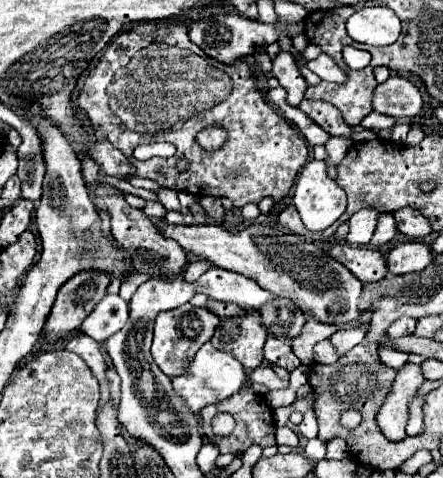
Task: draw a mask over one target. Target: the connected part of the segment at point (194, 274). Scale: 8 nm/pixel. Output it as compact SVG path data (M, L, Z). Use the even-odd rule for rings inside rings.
M196 261L196 263L190 263L190 267L184 271L184 279L186 279L188 283L194 283L208 267L210 267L208 261Z

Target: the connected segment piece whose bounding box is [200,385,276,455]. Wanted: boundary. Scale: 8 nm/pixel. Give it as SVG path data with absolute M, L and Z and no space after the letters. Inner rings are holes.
M248 385L242 387L242 391L230 395L230 399L224 399L224 401L218 401L218 403L214 403L214 405L204 407L204 409L200 411L200 425L202 425L202 429L204 429L204 437L206 437L210 443L214 443L216 447L220 447L222 453L242 455L252 443L258 443L258 445L262 445L262 447L268 447L268 445L274 445L274 443L276 443L276 441L274 441L274 417L272 417L272 409L270 409L270 405L266 403L266 399L264 399L262 395L256 395L256 393L252 391L252 387L248 387ZM220 411L228 411L228 413L232 413L232 417L236 419L236 427L234 427L232 435L228 435L228 437L216 437L216 435L212 433L212 427L210 427L212 417L214 417L216 413L220 413Z

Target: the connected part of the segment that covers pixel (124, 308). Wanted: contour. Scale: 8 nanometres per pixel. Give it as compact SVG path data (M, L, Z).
M108 293L96 309L84 319L80 331L90 335L92 339L106 341L110 335L120 331L126 325L128 319L128 301L124 301L120 295Z

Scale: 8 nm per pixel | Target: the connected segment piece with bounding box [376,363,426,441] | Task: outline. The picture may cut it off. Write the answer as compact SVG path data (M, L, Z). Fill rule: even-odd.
M406 363L398 375L396 381L390 389L390 395L386 397L386 403L380 407L376 421L382 429L384 435L388 435L388 439L392 441L400 441L406 437L406 423L410 417L410 401L414 399L414 395L418 393L418 389L426 383L426 377L422 373L420 365L414 363Z

